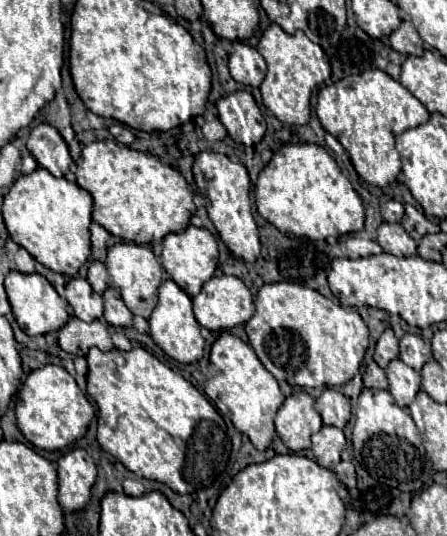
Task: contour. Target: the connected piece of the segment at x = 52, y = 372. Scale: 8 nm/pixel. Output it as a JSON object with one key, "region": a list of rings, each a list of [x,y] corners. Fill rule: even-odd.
{"region":[[[54,364],[30,372],[16,398],[16,424],[24,438],[40,450],[64,450],[72,446],[86,434],[94,416],[96,412],[76,380]]]}

